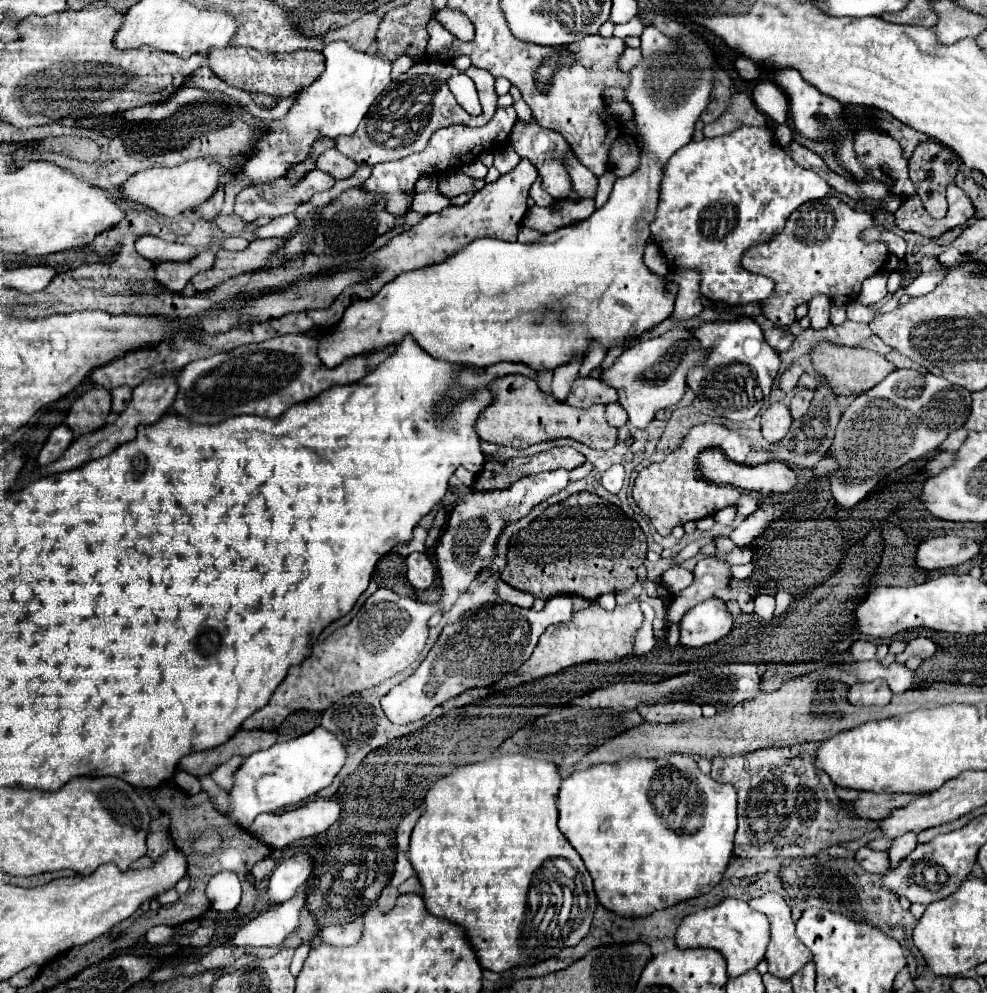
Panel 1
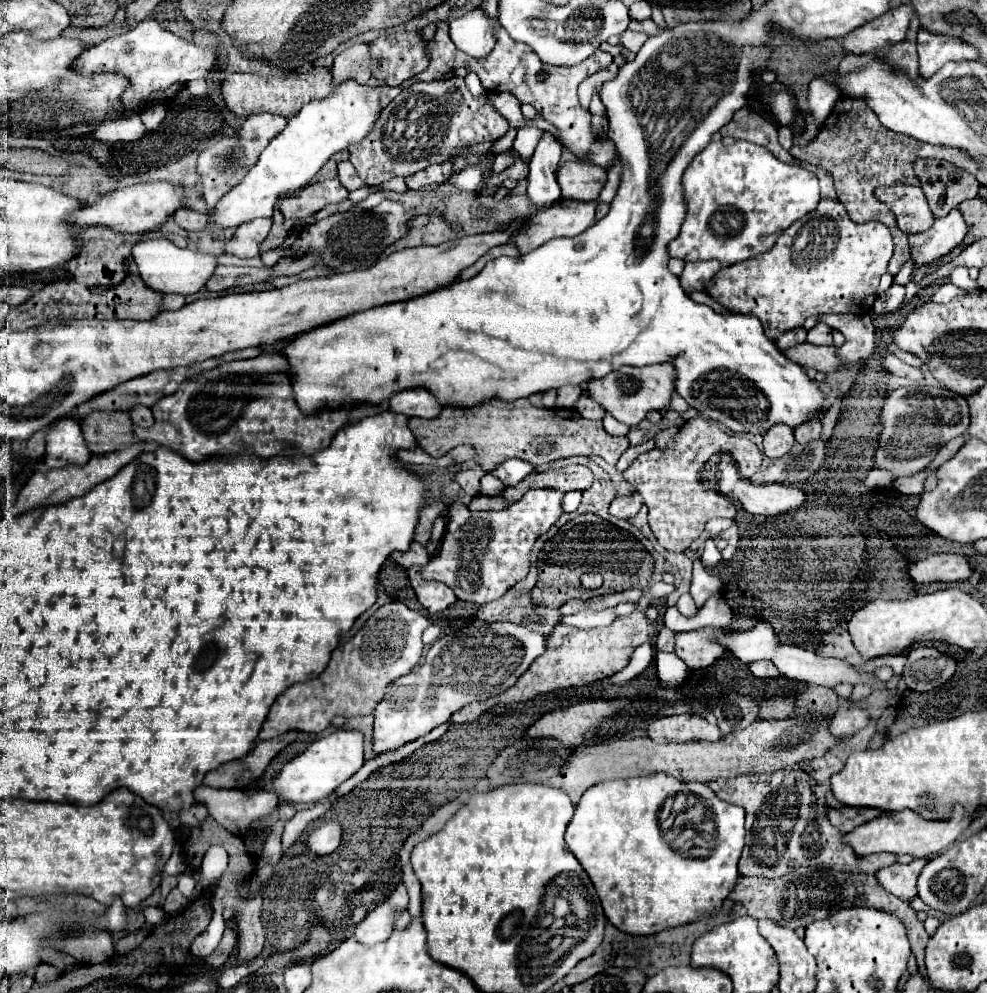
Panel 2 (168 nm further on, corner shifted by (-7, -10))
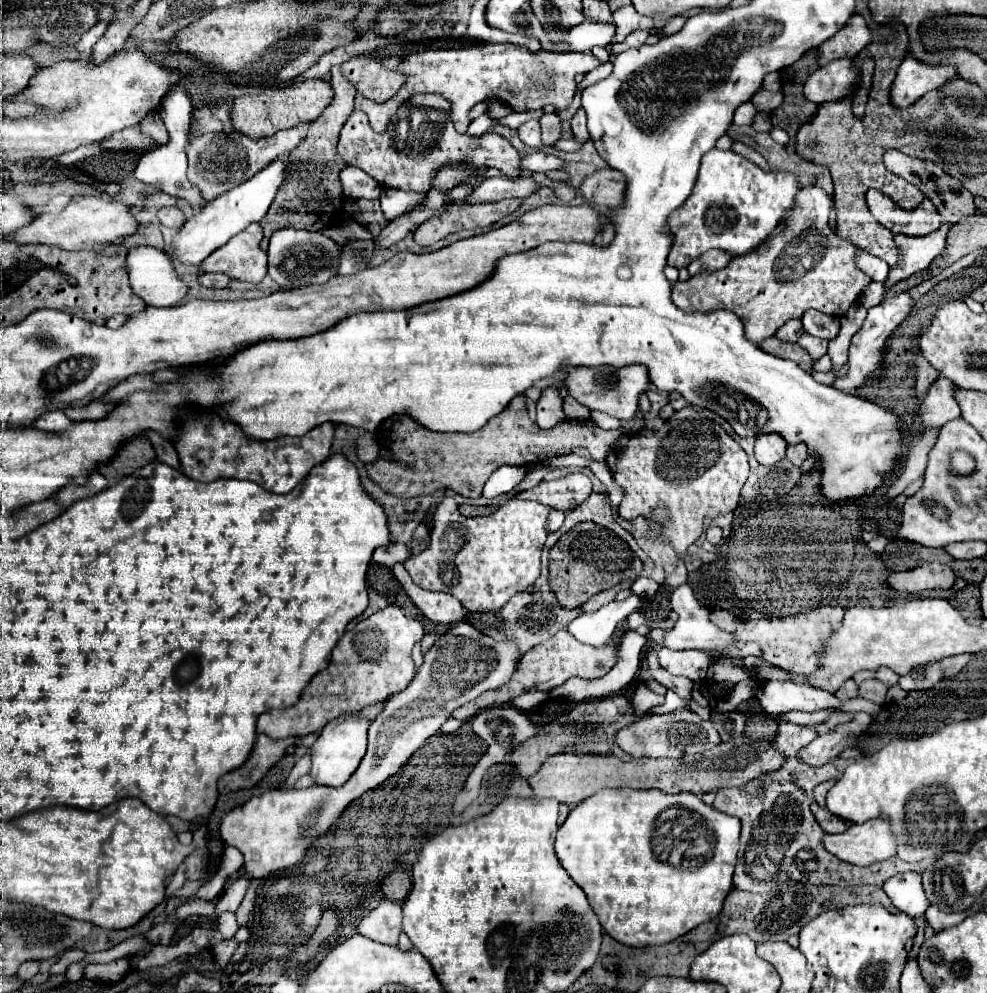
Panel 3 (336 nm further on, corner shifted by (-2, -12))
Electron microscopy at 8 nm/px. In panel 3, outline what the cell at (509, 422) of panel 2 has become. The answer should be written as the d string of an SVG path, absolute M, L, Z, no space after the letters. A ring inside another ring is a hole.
M515 396L509 406L499 414L499 416L493 416L481 430L477 432L469 432L469 434L461 434L461 432L455 432L455 434L441 434L441 432L431 432L427 428L421 428L415 420L411 420L409 416L391 416L387 418L375 432L375 438L381 446L385 446L391 454L391 458L387 462L373 462L373 464L367 464L367 474L369 478L381 486L387 494L393 494L397 498L415 498L415 496L427 496L427 494L433 494L435 490L453 490L465 498L479 498L481 496L481 490L483 490L483 484L487 482L487 478L491 476L491 472L503 464L509 464L509 466L529 466L529 464L541 464L543 460L547 458L553 458L553 456L563 456L563 454L569 454L573 452L575 448L587 448L591 458L595 460L605 460L611 444L621 436L619 430L615 432L607 432L607 430L601 430L599 426L595 426L591 420L565 420L561 424L557 424L555 428L551 430L541 430L527 414L527 408L525 408L525 396Z

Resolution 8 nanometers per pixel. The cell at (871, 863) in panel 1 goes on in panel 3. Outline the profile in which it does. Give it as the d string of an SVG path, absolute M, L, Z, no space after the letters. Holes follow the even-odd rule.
M917 872L897 874L883 884L885 894L891 898L893 906L909 916L923 916L929 908L929 900L923 892L921 876Z

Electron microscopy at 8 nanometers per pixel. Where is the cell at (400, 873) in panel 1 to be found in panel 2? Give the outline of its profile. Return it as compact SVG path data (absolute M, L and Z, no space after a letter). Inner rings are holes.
M400 884L394 894L380 906L376 906L358 926L356 926L356 940L364 946L374 946L378 942L384 942L394 924L394 912L396 910L406 910L408 904L408 890L404 884Z

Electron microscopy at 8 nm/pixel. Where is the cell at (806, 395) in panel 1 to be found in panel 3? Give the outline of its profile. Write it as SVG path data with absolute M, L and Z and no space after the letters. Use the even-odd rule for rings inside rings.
M805 444L787 446L787 460L791 460L795 466L801 466L805 458L807 458L807 448L805 448Z

